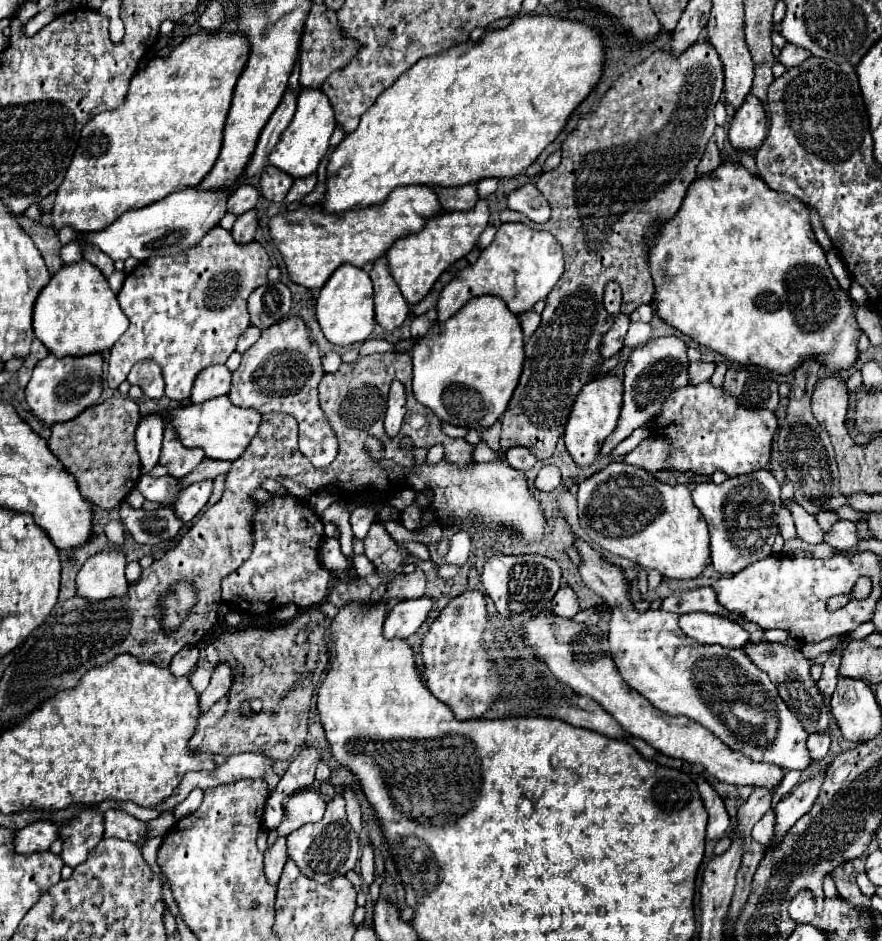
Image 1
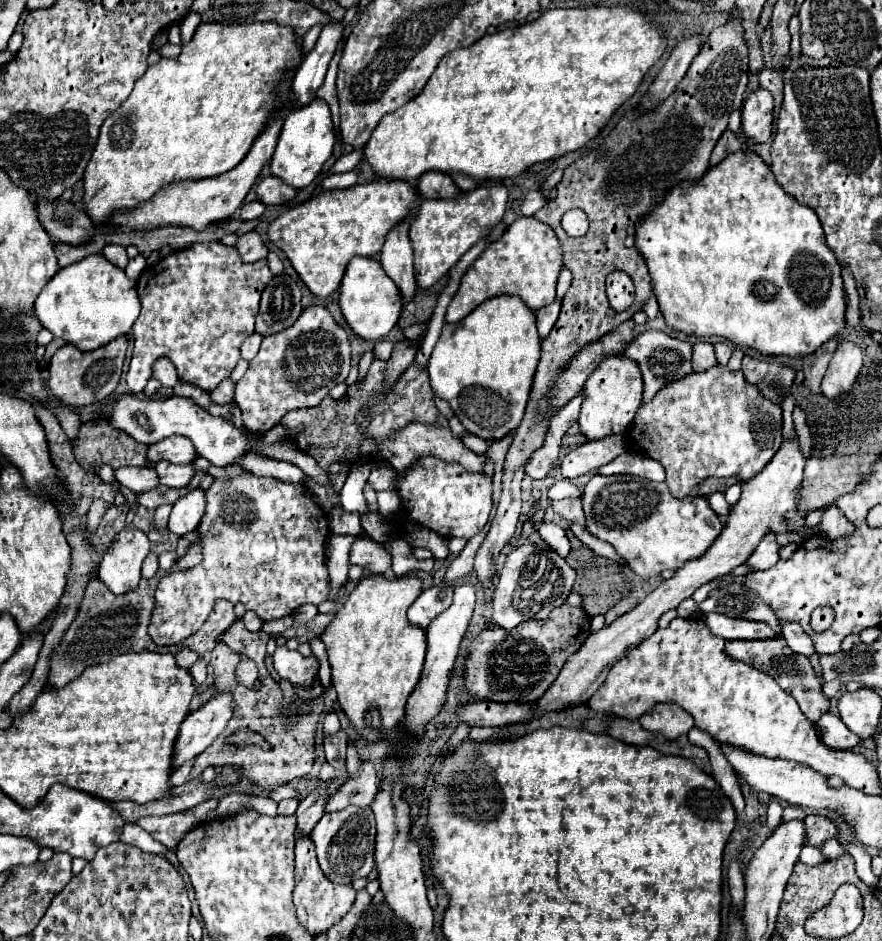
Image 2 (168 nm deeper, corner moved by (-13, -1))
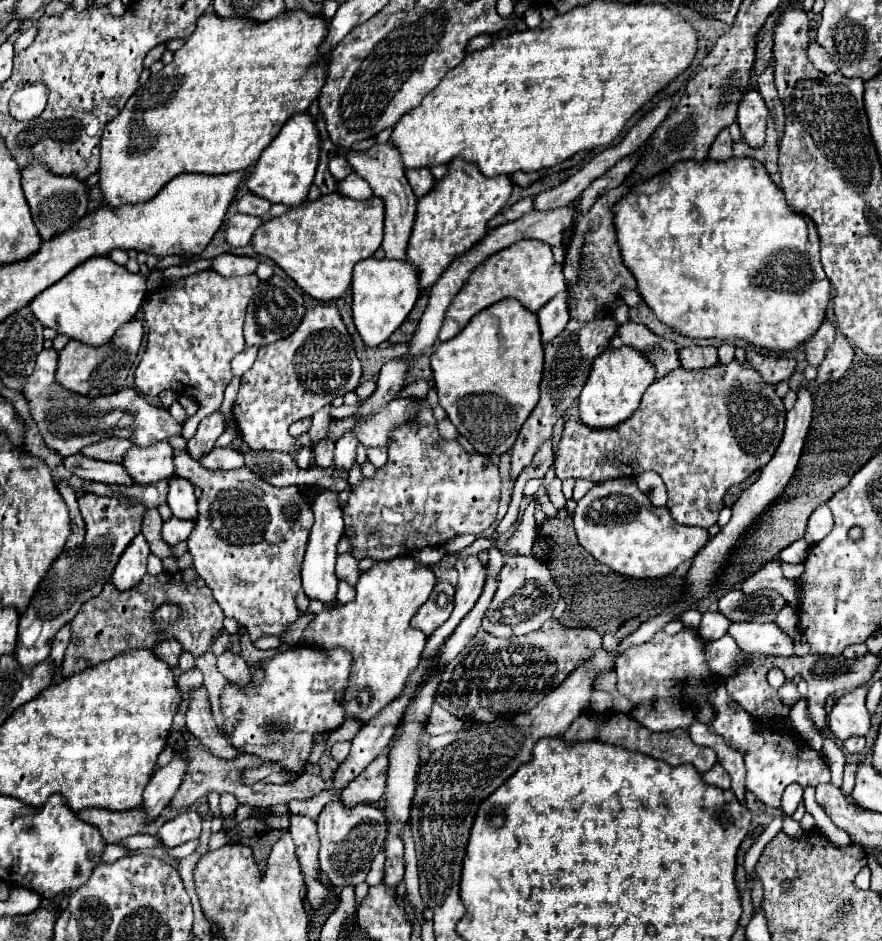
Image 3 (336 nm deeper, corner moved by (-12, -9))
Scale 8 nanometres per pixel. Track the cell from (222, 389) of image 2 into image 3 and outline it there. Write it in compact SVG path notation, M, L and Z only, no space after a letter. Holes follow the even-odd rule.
M220 410L214 412L214 414L210 414L210 416L206 416L206 418L200 422L200 426L198 426L194 438L188 440L188 454L190 454L192 458L196 458L196 460L198 460L200 456L208 454L208 452L214 448L216 438L224 432L224 428L226 428L226 422L224 422L224 416L222 416Z

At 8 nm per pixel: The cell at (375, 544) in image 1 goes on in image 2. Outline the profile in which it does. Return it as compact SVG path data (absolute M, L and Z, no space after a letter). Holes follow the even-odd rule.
M355 538L349 550L349 564L363 566L371 574L387 574L391 568L391 556L383 544L369 538Z

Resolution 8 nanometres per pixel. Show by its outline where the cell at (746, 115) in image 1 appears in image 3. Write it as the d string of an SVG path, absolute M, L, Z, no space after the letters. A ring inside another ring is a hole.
M750 90L738 106L738 126L742 130L742 138L748 146L760 148L766 138L766 118L768 108L762 102L758 90Z

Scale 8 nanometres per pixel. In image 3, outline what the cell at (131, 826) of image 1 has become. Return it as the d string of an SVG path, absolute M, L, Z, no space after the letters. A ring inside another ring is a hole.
M184 812L172 820L168 820L156 834L156 838L164 846L180 846L188 840L200 838L200 814Z

